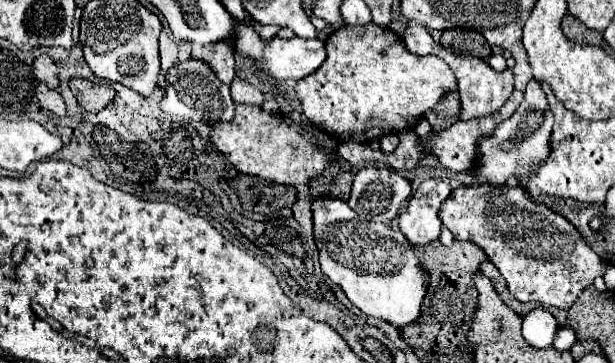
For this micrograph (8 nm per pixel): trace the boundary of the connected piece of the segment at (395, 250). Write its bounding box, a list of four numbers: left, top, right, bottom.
[310,195,428,327]

